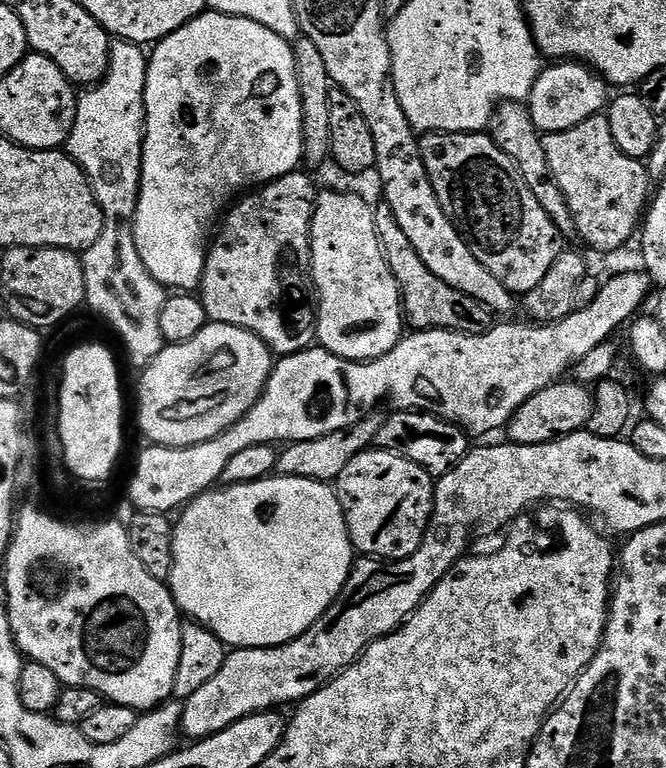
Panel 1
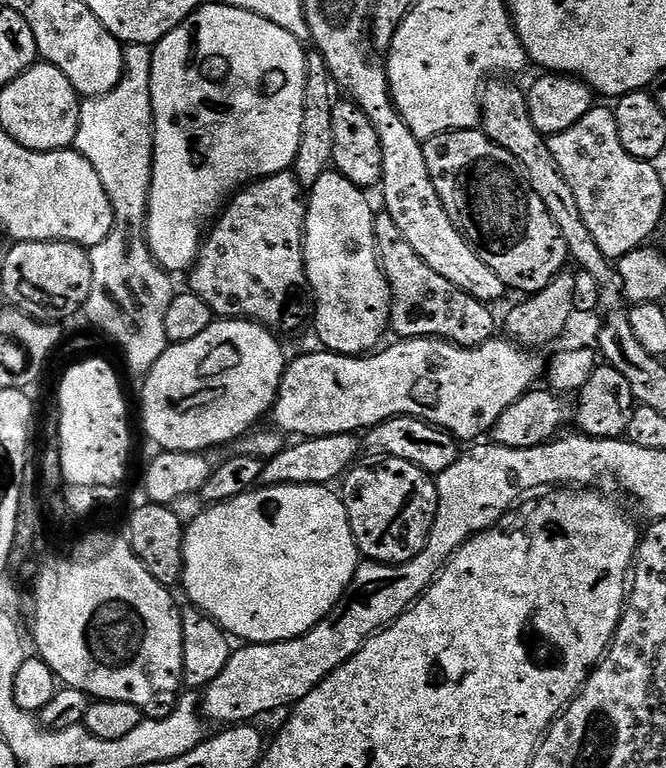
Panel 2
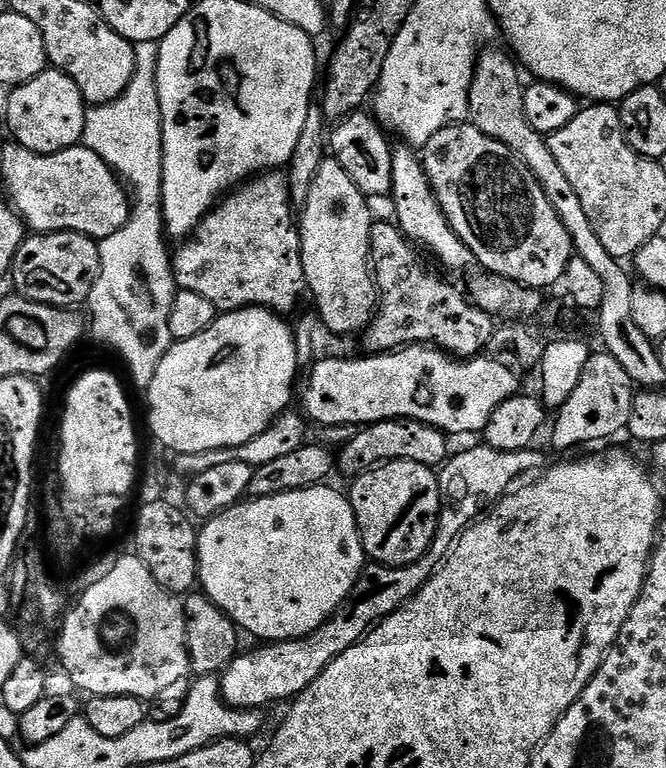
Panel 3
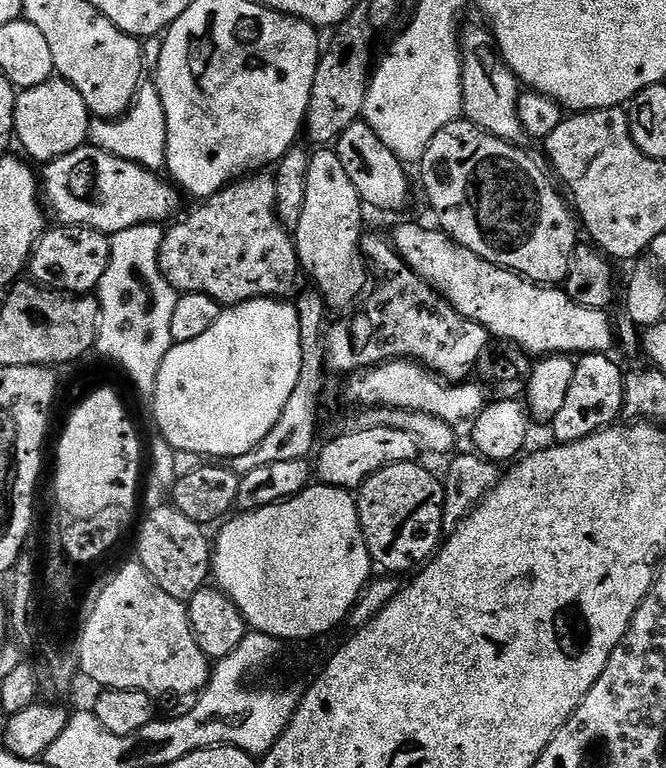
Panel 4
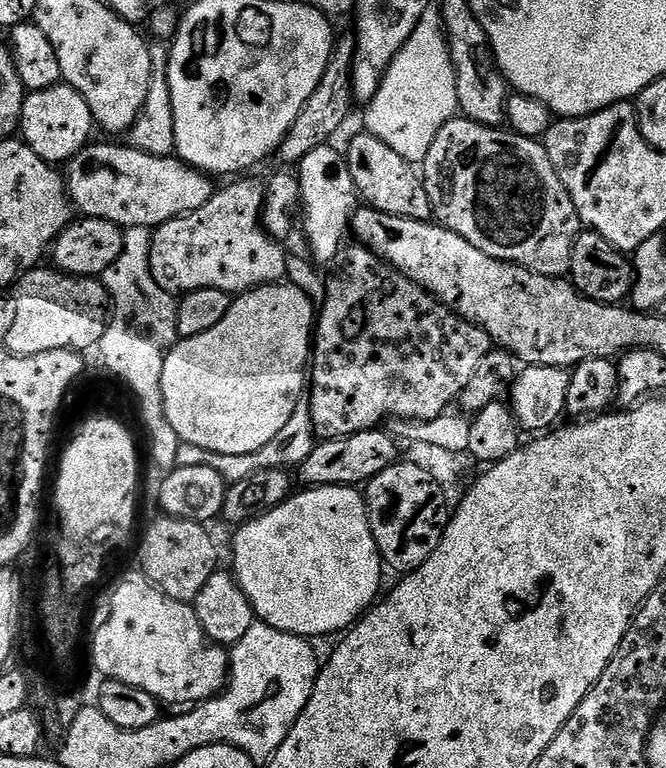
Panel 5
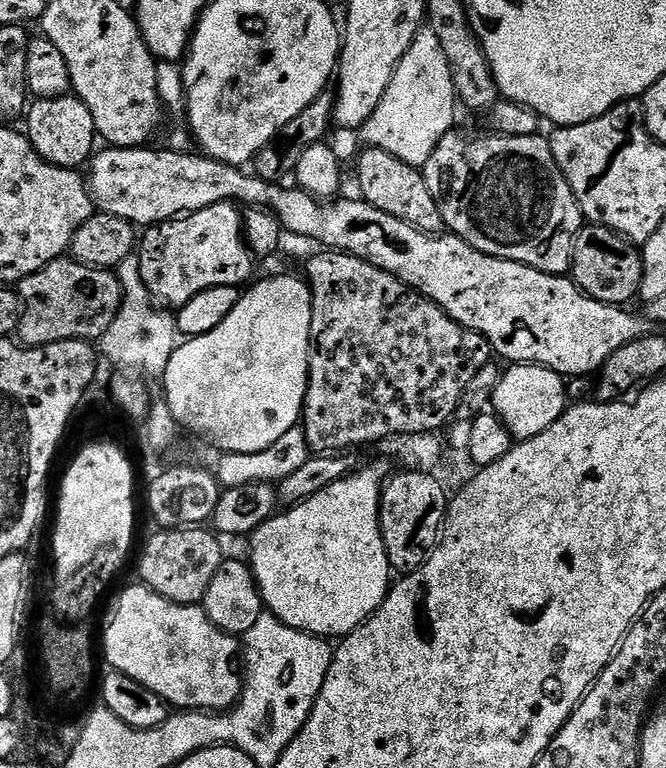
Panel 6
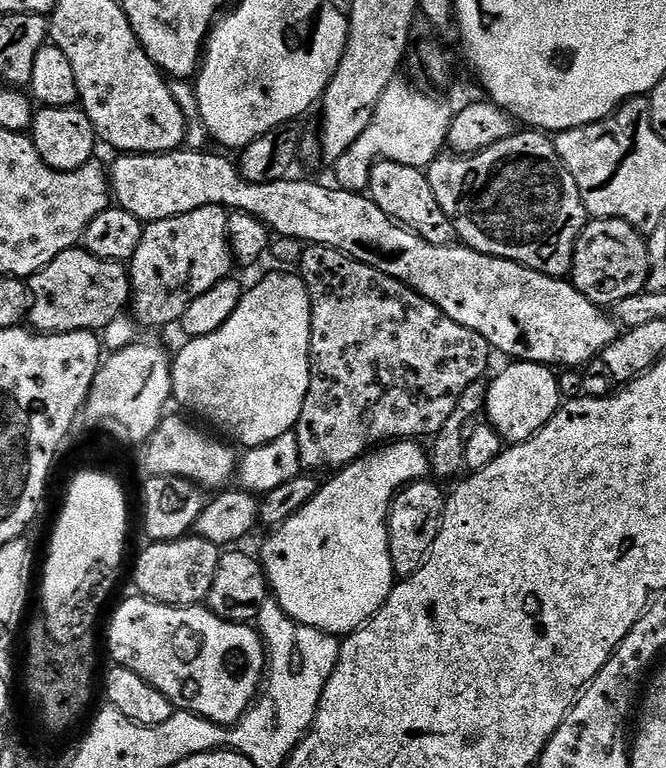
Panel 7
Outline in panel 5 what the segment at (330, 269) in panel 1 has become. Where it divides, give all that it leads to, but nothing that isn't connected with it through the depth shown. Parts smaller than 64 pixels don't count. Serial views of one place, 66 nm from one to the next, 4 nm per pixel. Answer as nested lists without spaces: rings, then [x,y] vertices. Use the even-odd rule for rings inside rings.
[[[331,143],[310,150],[298,165],[300,178],[300,203],[302,205],[302,232],[308,235],[308,248],[311,259],[317,265],[325,266],[340,252],[352,223],[352,214],[358,207],[358,197],[354,178],[350,178],[347,155]]]

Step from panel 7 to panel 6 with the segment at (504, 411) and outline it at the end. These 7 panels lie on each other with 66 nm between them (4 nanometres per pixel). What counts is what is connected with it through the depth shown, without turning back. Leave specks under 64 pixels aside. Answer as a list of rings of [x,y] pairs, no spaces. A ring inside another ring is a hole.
[[[512,364],[503,369],[498,386],[492,395],[491,407],[494,409],[501,422],[508,427],[510,434],[517,440],[529,440],[542,430],[554,426],[560,415],[570,404],[570,392],[566,387],[565,377],[559,376],[553,368],[543,368],[541,364]]]

